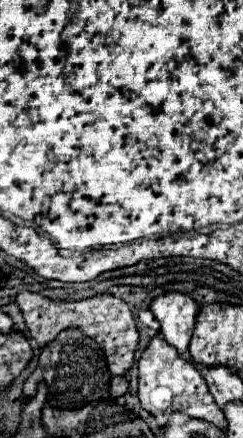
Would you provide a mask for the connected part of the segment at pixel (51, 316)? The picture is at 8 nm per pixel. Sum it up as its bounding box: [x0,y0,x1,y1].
[16,291,138,377]

